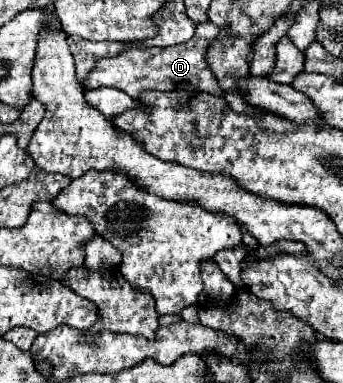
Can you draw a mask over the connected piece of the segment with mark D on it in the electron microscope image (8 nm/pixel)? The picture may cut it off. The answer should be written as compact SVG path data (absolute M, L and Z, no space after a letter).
M211 21L199 23L195 29L195 35L187 43L171 45L171 47L153 47L153 49L135 49L119 53L113 59L99 59L93 71L87 75L85 89L99 89L99 87L115 87L119 91L125 91L133 99L141 91L157 89L157 91L205 91L209 95L223 97L225 91L219 85L215 73L211 71L207 63L207 49L209 45L219 37L219 27Z

